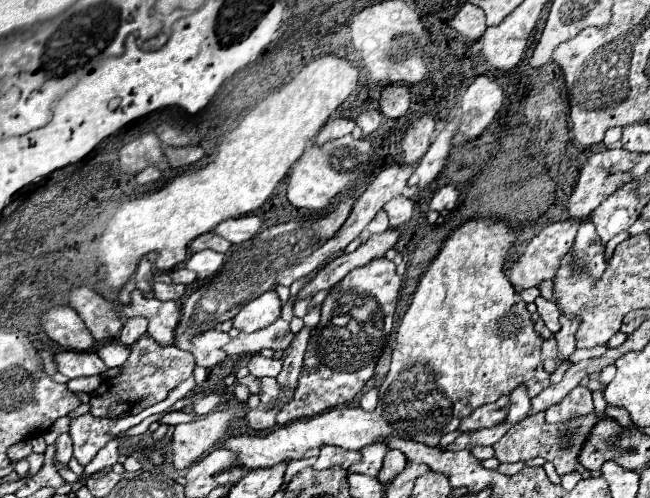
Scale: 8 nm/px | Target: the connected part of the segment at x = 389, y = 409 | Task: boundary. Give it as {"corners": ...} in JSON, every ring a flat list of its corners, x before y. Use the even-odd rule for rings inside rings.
{"corners":[[474,219,454,229,454,233,446,239,440,255,430,263,428,271,420,279,412,303,400,321,390,371,378,389,378,405,372,413,366,413,362,407,346,407,342,411,332,409,312,419,288,423,268,435,230,437,224,447,240,455,244,469,272,467,280,461,316,457,322,445,360,451,366,445,382,443,392,437,438,447,444,427,452,427,452,431,456,431,462,419,468,417,476,407,492,403,500,395,508,395,520,385,526,387,530,397,536,397,550,385,550,373,546,373,542,365,544,339,536,333,534,321,526,311,526,303,518,297,506,273,502,273,504,255,512,245,514,235,514,229,506,223]]}

